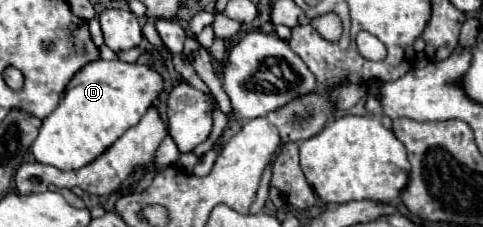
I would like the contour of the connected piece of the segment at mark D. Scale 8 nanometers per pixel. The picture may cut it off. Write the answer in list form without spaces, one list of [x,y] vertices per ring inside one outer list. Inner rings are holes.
[[[104,59],[86,63],[86,67],[82,67],[68,83],[56,111],[42,121],[40,133],[32,143],[36,161],[58,167],[62,171],[88,165],[100,153],[104,153],[126,129],[140,121],[160,91],[162,77],[150,67]]]

